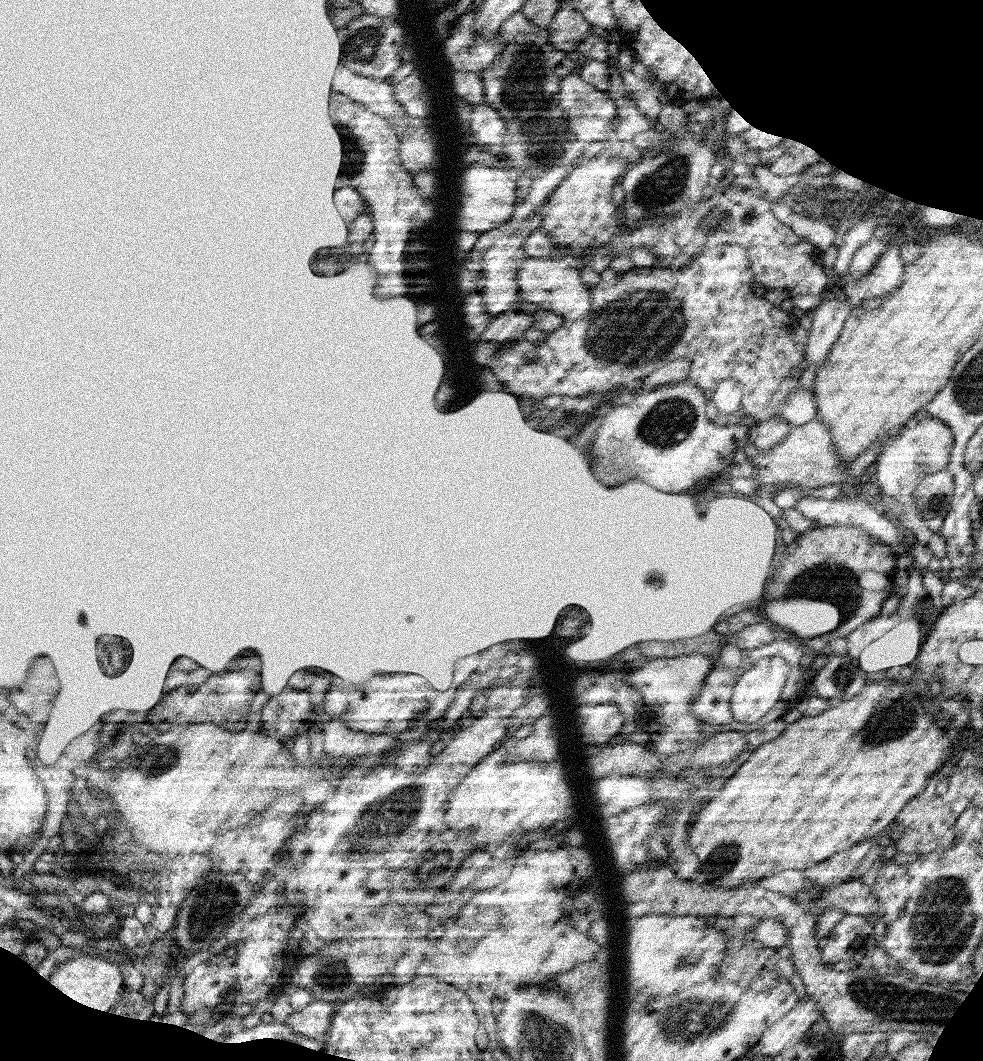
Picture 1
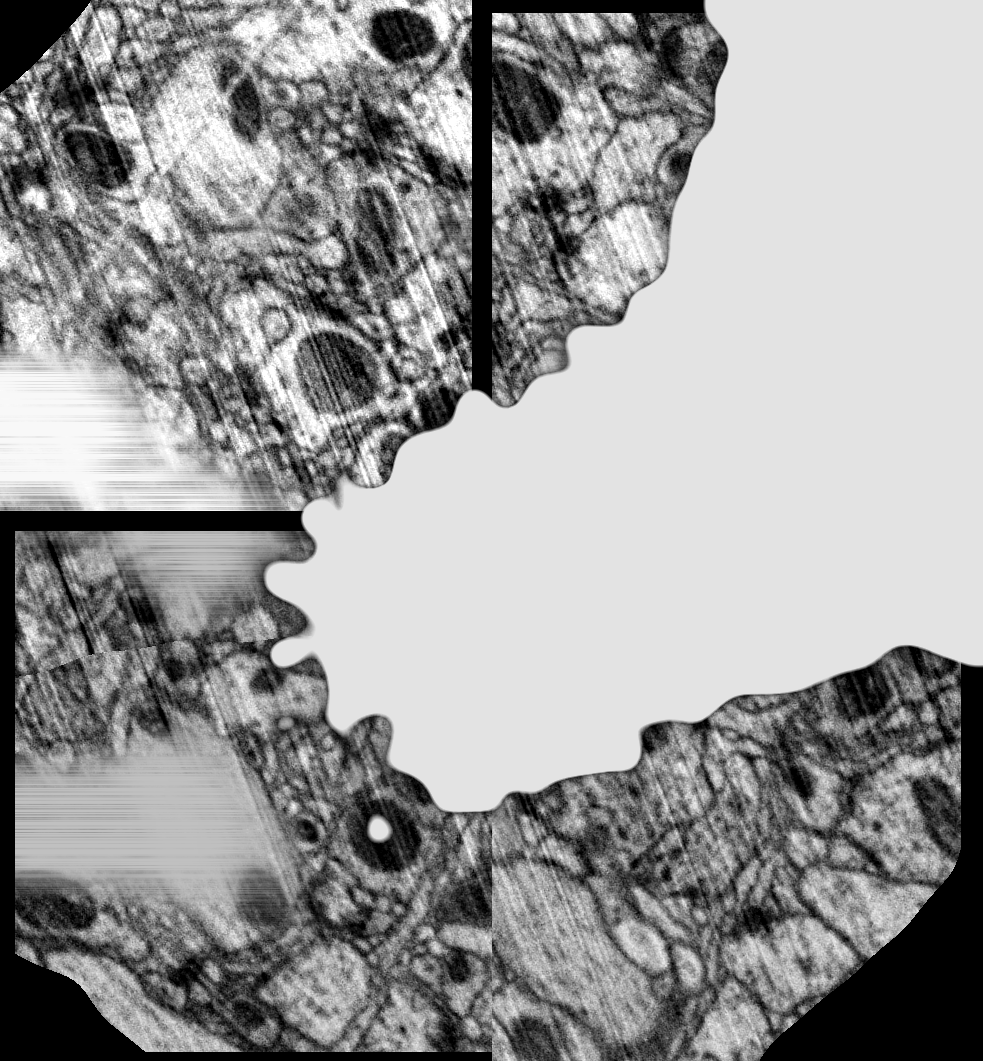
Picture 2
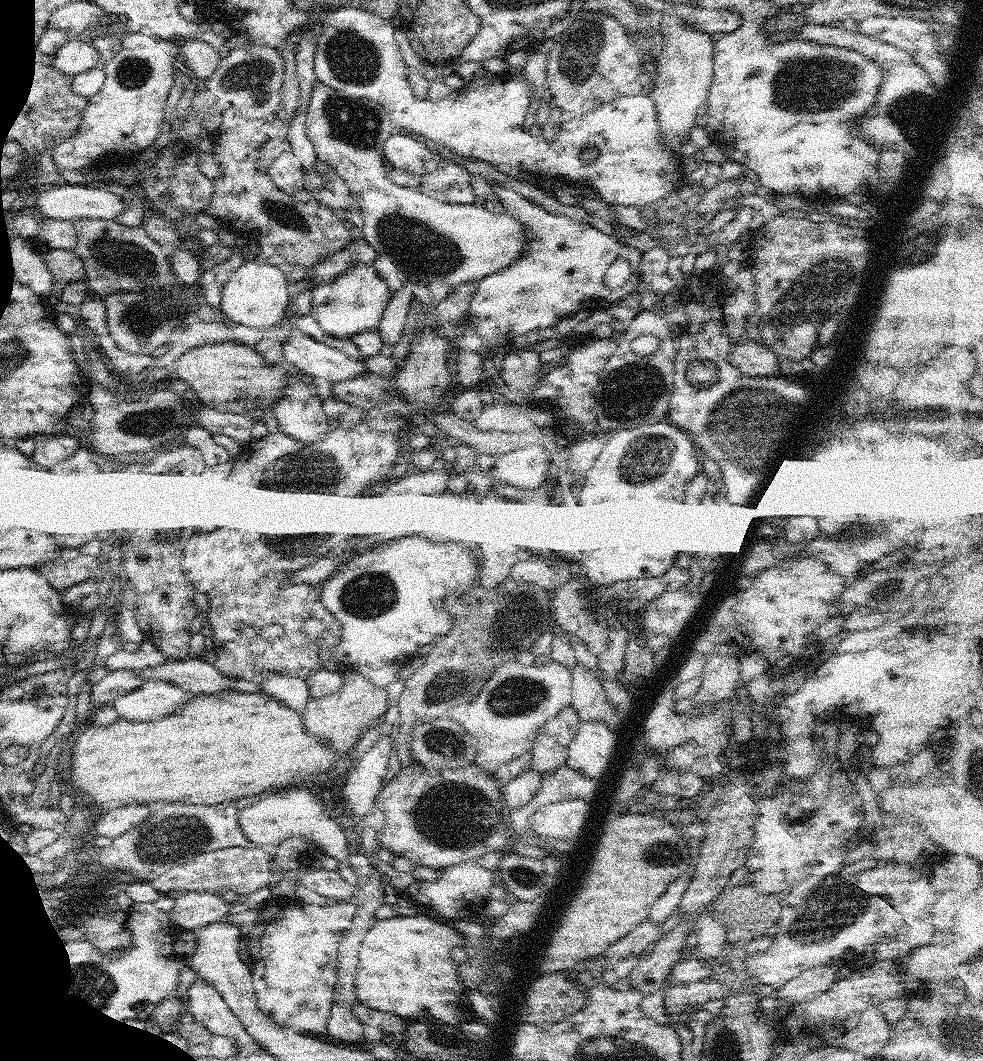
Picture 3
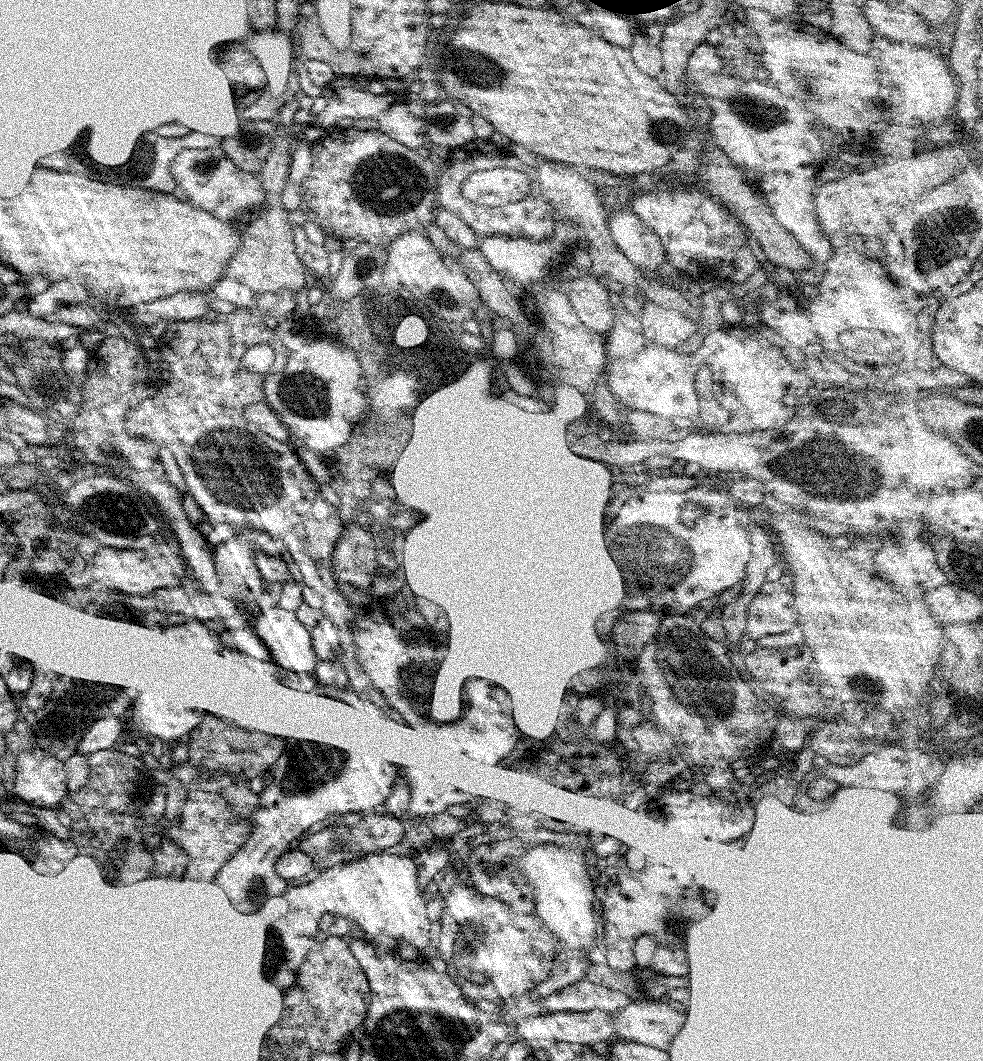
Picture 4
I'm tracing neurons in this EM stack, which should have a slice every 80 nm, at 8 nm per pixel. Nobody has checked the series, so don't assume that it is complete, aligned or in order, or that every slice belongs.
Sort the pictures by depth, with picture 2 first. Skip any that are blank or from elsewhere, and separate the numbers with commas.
2, 3, 1, 4

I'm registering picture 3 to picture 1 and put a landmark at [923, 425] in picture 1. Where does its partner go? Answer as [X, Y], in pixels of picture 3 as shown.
[247, 805]

